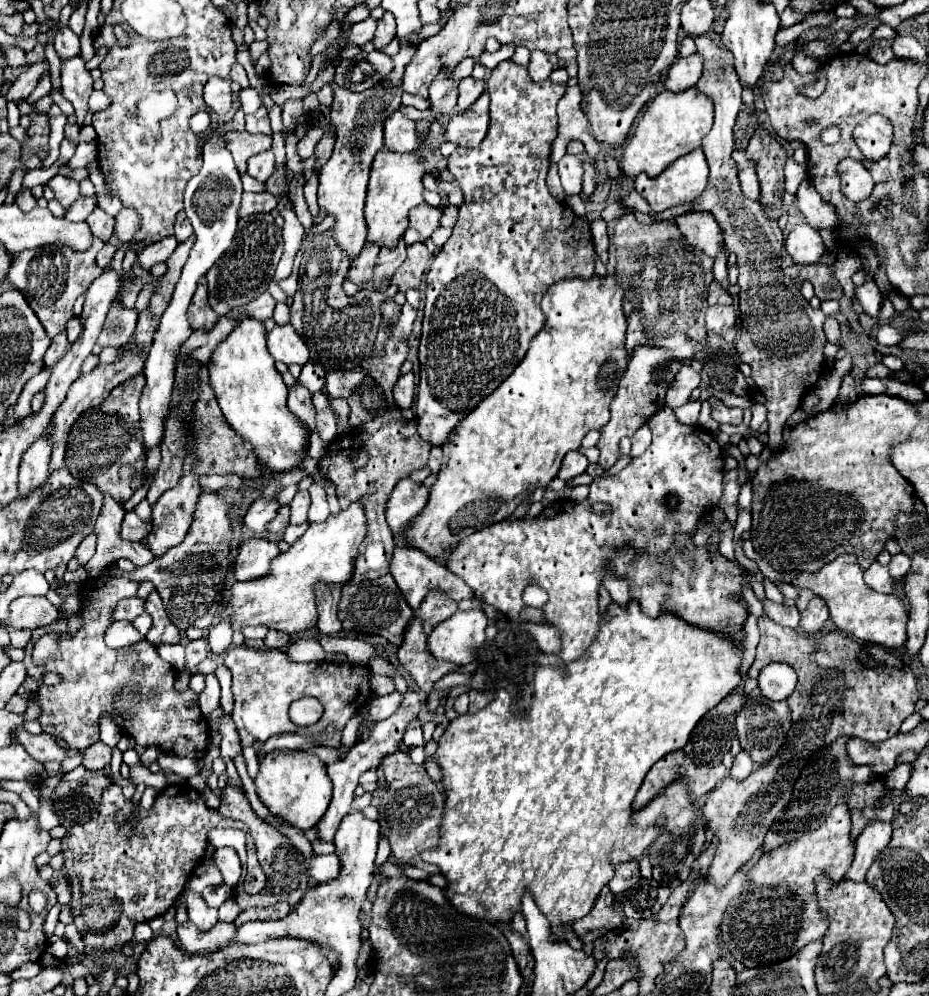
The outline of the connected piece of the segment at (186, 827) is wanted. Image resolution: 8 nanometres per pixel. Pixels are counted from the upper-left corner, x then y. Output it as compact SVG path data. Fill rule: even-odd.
M187 782L163 788L163 790L157 794L155 804L153 804L151 810L139 810L139 822L137 822L135 828L131 828L131 822L129 822L131 814L133 814L133 804L131 800L124 797L120 786L117 786L117 784L111 784L111 786L103 792L103 802L101 802L101 808L99 808L97 816L93 816L93 818L91 818L87 824L83 824L83 826L73 826L73 828L69 828L69 834L63 838L63 854L65 854L67 872L71 870L71 864L73 864L73 862L81 862L81 860L77 860L79 854L85 854L85 852L91 852L91 854L93 854L93 870L87 870L87 878L69 878L69 880L71 880L71 888L73 888L71 908L73 908L73 914L75 914L75 924L77 924L77 930L79 930L79 934L81 934L81 940L83 940L83 944L85 944L87 948L95 948L95 950L113 950L115 946L123 946L123 944L131 942L131 938L133 938L133 928L135 928L137 922L147 922L147 920L151 920L151 918L155 918L155 916L165 914L167 908L171 908L171 906L175 904L175 900L179 898L179 894L185 890L185 884L187 884L187 880L191 878L191 874L195 872L195 868L205 860L207 832L209 832L211 828L241 828L241 830L247 832L247 824L243 824L243 822L239 822L239 820L223 818L223 816L219 816L217 810L207 808L205 802L203 802L203 798L201 798L201 794L199 794L193 786L189 786ZM120 809L124 810L127 818L127 822L125 822L125 826L123 827L120 827L120 825L115 821L115 814Z

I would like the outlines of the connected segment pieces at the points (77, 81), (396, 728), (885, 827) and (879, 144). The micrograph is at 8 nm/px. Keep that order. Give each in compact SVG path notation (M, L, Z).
M81 54L67 58L63 62L61 88L63 88L63 96L75 106L77 124L83 126L83 120L87 114L87 100L93 90L93 78L85 68L85 60L81 58Z
M405 700L403 706L401 706L393 716L389 716L387 720L377 722L377 726L373 728L373 734L369 736L369 740L365 740L363 744L355 744L355 746L347 752L347 756L345 756L343 760L337 760L335 764L329 764L329 766L327 766L329 778L331 778L331 782L333 782L333 798L331 798L331 804L329 804L325 816L323 816L321 822L317 824L319 840L333 842L335 832L337 832L337 828L339 828L339 824L341 824L341 818L347 814L347 810L349 810L349 806L351 806L353 792L355 792L355 788L357 788L357 780L359 780L359 776L361 776L363 772L371 770L371 768L377 768L377 766L381 764L383 756L393 754L393 752L397 750L399 742L403 740L405 728L409 726L409 722L413 722L413 720L417 718L417 714L419 714L417 710L419 710L419 704L415 706L413 700L411 700L411 702Z
M883 820L867 822L863 832L855 840L855 860L845 878L865 880L869 866L883 852L883 848L887 848L887 844L891 842L891 830L893 830L891 822L883 822Z
M875 114L875 116L865 118L865 122L857 124L857 128L853 130L853 138L865 158L879 160L891 148L893 126L885 116Z

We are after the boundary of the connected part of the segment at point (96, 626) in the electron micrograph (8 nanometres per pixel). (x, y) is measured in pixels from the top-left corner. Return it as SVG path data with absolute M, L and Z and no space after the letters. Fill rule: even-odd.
M101 576L95 580L87 580L83 586L83 608L85 618L83 626L75 636L59 636L59 658L49 660L47 664L35 664L33 662L33 644L45 634L45 632L61 632L61 620L55 624L43 626L33 630L33 638L25 646L25 666L27 674L33 676L39 682L39 704L41 704L41 716L39 722L43 726L43 732L49 732L53 736L61 736L67 746L75 750L85 750L93 742L99 740L99 716L101 712L109 712L113 720L123 728L125 734L129 734L137 744L149 746L157 744L161 750L173 752L177 756L189 756L189 758L203 758L209 738L209 724L203 720L203 714L197 708L197 694L187 692L175 692L175 668L159 658L153 644L147 640L113 650L105 644L105 632L113 624L113 610L115 604L123 598L131 598L137 594L139 584L129 582L125 578L113 578L113 576ZM141 662L145 666L145 674L135 674L133 664ZM43 672L55 672L63 676L63 682L57 686L45 686L43 684ZM147 692L157 692L157 704L151 706L147 702Z

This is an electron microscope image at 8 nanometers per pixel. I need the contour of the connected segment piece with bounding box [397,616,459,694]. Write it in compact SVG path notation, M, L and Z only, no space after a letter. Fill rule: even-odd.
M413 616L405 628L405 638L397 650L397 658L425 694L431 692L431 686L441 676L459 668L457 664L445 664L445 660L435 660L435 656L427 652L427 634L423 632L423 624L419 624L417 616Z

